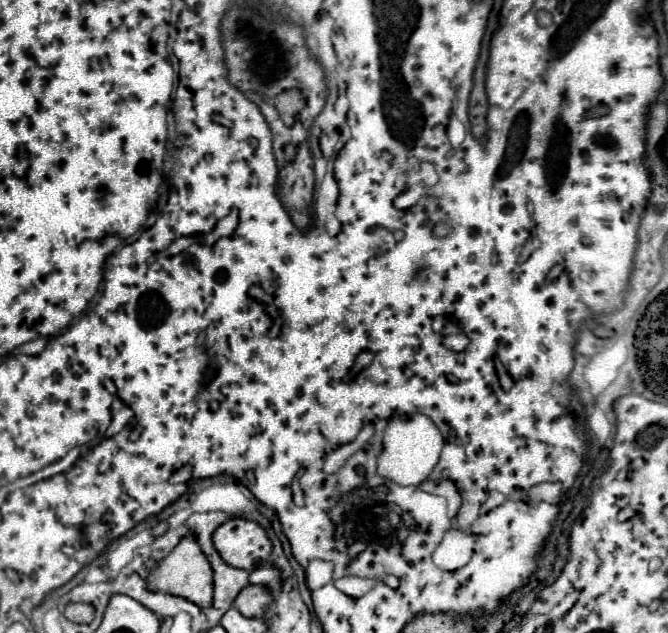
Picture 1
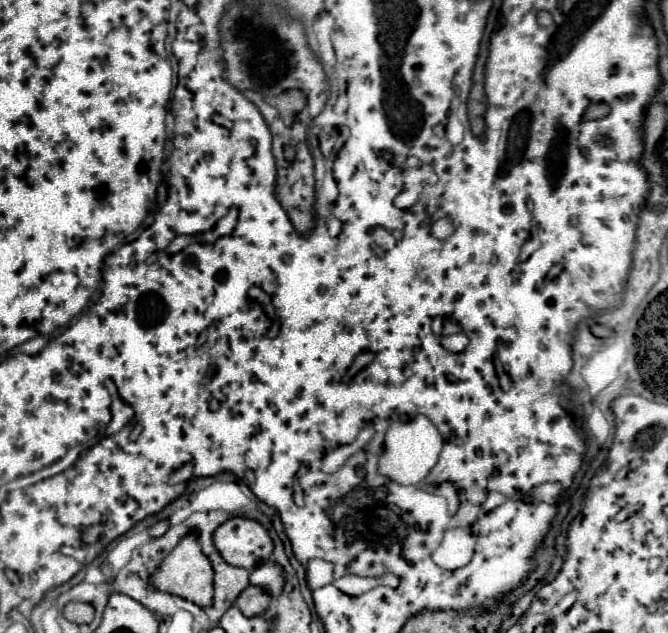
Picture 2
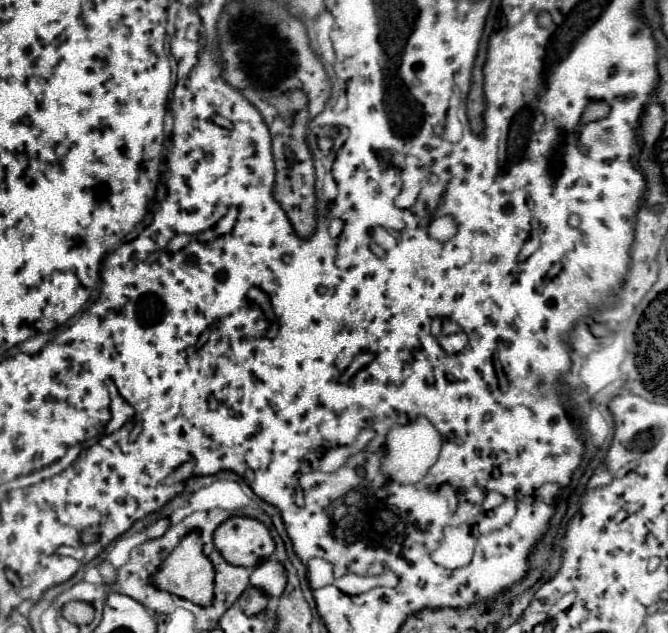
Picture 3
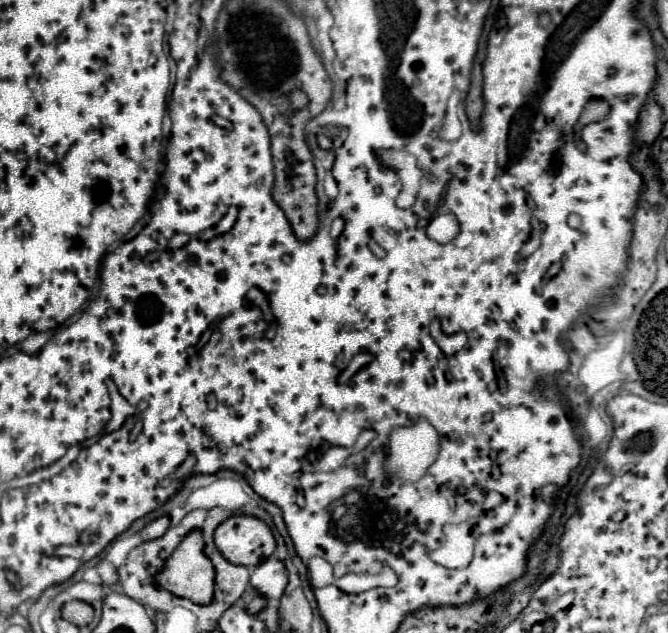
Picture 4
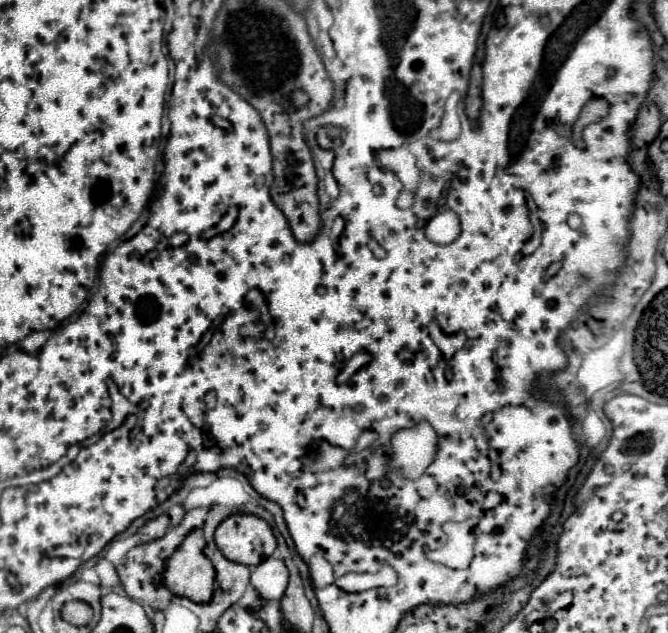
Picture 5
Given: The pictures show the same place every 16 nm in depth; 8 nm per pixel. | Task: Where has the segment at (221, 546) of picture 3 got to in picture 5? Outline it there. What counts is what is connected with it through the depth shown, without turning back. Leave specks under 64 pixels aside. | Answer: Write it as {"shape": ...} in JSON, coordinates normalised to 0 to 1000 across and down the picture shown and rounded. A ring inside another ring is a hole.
{"shape":[[[347,812],[335,821],[320,844],[329,872],[353,891],[383,897],[413,869],[407,834],[386,815]]]}

